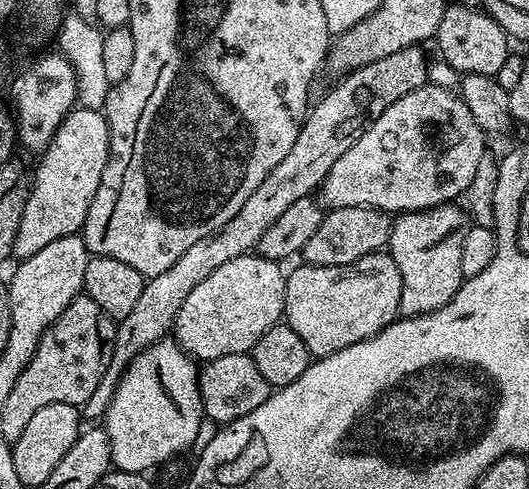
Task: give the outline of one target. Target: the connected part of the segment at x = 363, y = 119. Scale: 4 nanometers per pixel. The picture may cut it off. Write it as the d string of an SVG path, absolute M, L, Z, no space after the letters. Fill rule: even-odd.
M420 46L398 50L386 58L379 58L376 62L347 73L341 79L344 80L341 84L334 85L317 104L315 101L311 105L294 146L290 146L290 154L286 154L286 158L282 158L282 162L278 162L278 166L274 166L274 170L262 178L262 186L258 186L258 190L246 198L242 210L238 210L238 214L234 214L226 226L202 242L194 242L194 246L187 248L186 254L182 254L174 266L162 270L162 274L145 279L142 295L138 297L134 310L130 310L130 314L126 314L126 318L117 323L110 366L106 366L102 382L94 386L94 394L90 394L88 401L82 405L85 421L96 422L104 417L114 398L114 390L130 362L142 354L142 350L165 339L173 331L178 310L182 310L182 302L186 302L190 290L194 290L198 282L214 274L218 266L230 262L230 258L249 255L264 231L278 222L278 218L282 218L282 214L286 214L286 210L290 210L298 198L313 195L323 185L330 166L334 166L334 162L338 162L338 158L342 158L342 154L354 146L357 138L376 121L377 116L398 102L398 98L410 94L410 90L418 90L428 83L430 60L424 57L423 50Z

